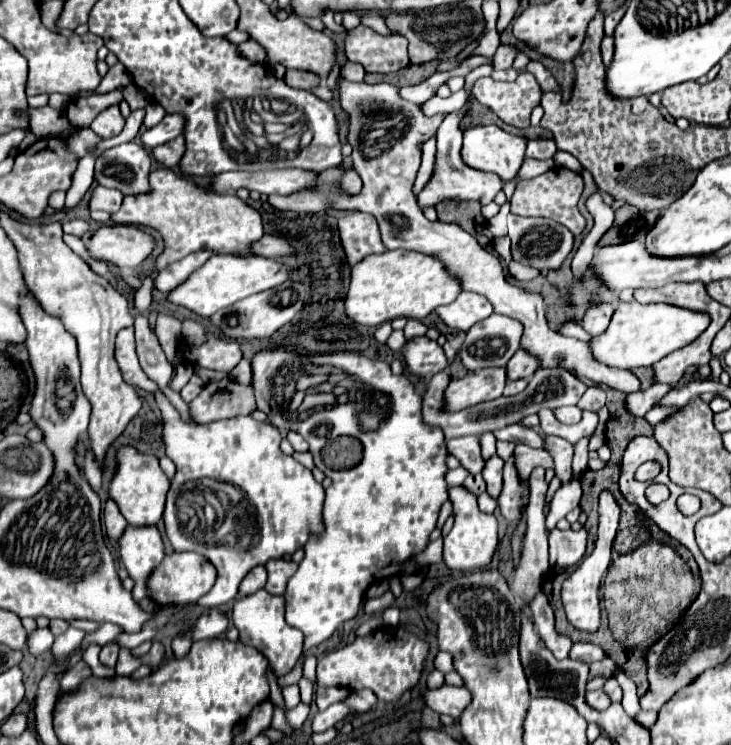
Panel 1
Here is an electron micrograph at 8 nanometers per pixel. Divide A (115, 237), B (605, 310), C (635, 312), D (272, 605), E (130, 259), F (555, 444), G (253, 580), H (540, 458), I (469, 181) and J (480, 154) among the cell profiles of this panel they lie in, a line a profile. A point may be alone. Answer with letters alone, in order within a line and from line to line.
A E
B
C
D
F
G
H
I
J

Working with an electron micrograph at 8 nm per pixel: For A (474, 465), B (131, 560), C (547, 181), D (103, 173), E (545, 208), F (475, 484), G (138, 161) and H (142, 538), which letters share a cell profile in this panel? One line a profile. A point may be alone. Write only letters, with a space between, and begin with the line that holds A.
A
B H
C E
D G
F

